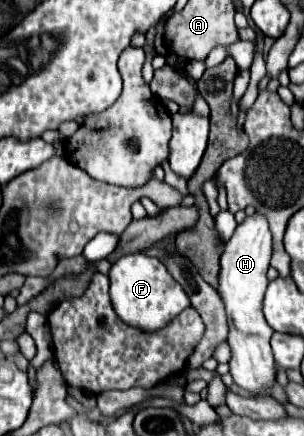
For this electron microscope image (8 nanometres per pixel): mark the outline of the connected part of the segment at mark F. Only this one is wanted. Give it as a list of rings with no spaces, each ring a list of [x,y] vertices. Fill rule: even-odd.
[[[142,252],[126,254],[118,262],[114,262],[108,272],[108,278],[112,306],[126,324],[132,324],[132,328],[158,332],[184,308],[190,306],[190,298],[186,296],[182,286],[170,276],[166,266],[158,258],[150,258]]]

